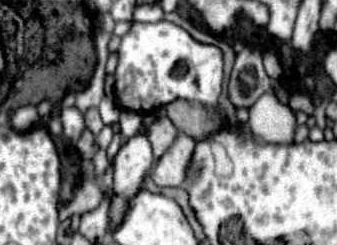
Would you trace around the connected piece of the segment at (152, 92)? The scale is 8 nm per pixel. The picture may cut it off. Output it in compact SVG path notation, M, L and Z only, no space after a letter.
M161 20L159 23L139 23L133 21L131 29L121 37L121 45L117 49L117 69L115 69L115 103L133 113L151 113L175 99L199 101L207 109L217 107L217 99L221 93L223 81L223 55L215 45L203 45L195 41L185 29Z

